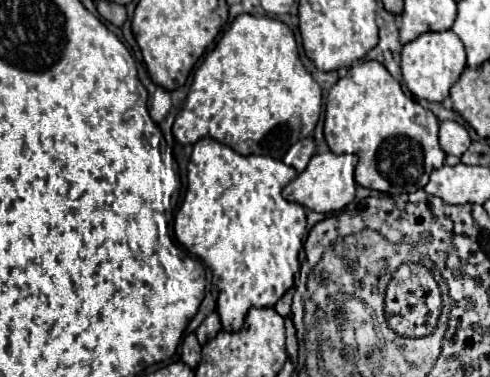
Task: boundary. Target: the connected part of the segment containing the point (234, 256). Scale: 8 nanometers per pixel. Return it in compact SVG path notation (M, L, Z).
M201 138L193 146L187 194L175 216L175 238L211 268L213 284L219 290L217 312L223 328L229 332L241 330L245 314L251 306L275 306L275 302L293 286L293 276L299 268L299 250L307 232L305 208L297 202L287 202L281 196L281 190L293 178L297 178L297 170L271 156L243 156L213 138Z

